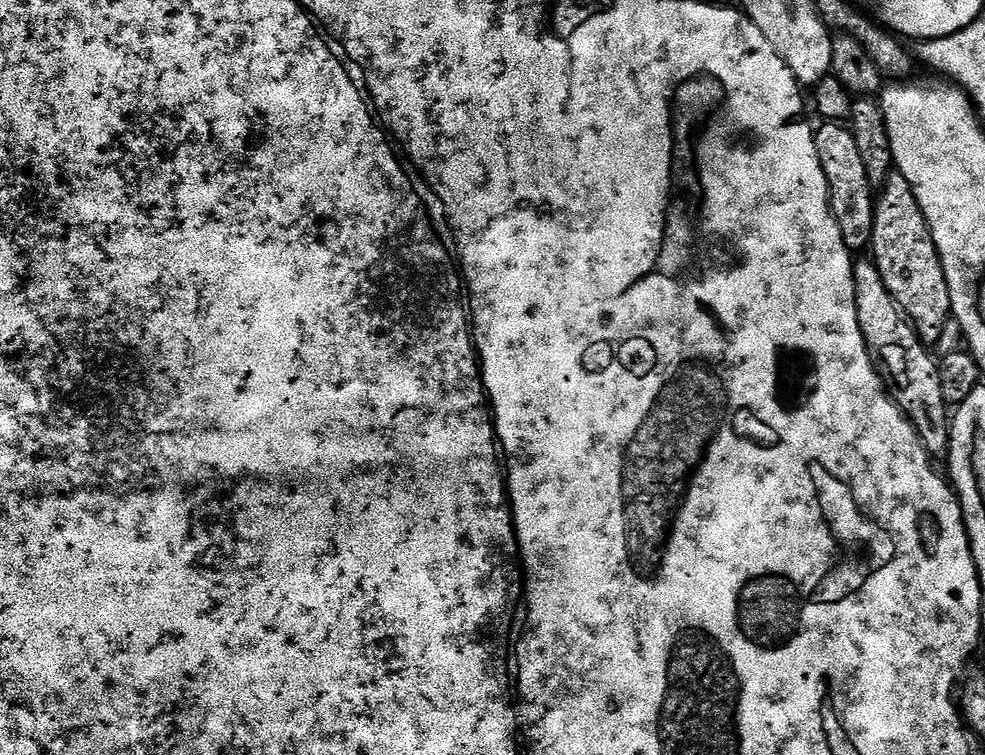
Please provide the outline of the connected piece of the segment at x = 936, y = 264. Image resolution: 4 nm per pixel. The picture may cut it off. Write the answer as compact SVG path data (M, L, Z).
M898 171L889 174L875 202L876 217L870 252L882 274L882 282L886 282L886 290L890 290L900 308L916 325L921 340L929 346L936 346L953 314L946 274L942 270L930 226L918 206L918 198L914 198L914 190L910 190L910 182L906 182Z

